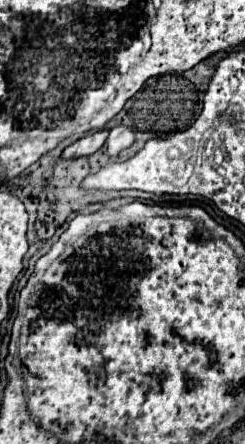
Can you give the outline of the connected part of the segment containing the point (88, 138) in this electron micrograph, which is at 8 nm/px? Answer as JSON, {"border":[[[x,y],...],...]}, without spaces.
{"border":[[[103,129],[103,131],[95,131],[91,135],[85,135],[83,139],[71,143],[65,151],[63,151],[63,159],[75,159],[75,157],[81,157],[81,155],[91,155],[95,151],[99,151],[103,147],[103,143],[107,141],[107,135],[109,131]]]}

